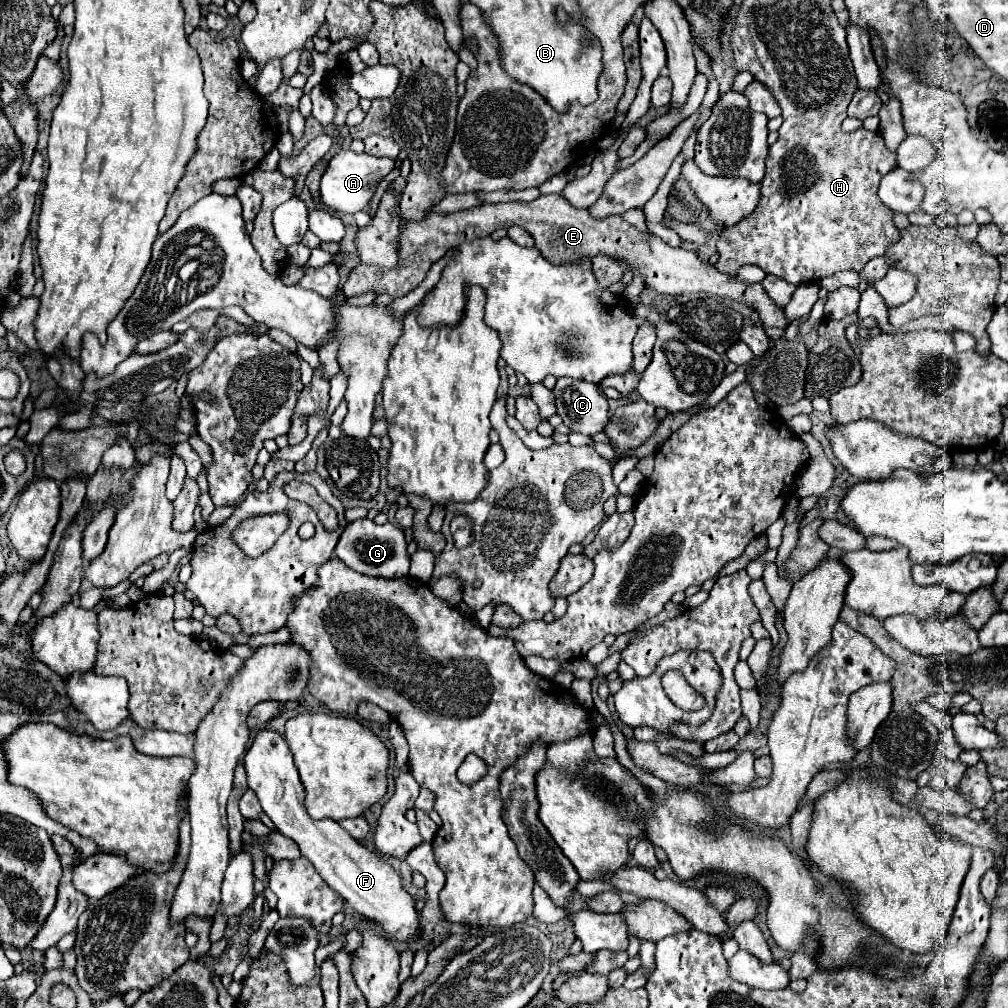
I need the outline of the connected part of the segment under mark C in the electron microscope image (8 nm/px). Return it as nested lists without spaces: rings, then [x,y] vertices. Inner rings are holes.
[[[558,379],[554,387],[556,413],[570,431],[594,435],[602,433],[608,423],[608,399],[598,385],[576,379]]]

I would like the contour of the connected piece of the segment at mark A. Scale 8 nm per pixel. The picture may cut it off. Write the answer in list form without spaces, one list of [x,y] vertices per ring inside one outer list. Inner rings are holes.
[[[340,151],[328,165],[326,173],[320,181],[322,191],[322,203],[336,213],[354,215],[358,211],[368,211],[368,205],[376,193],[378,183],[394,169],[394,159],[388,157],[370,157],[366,153],[352,153],[352,151]]]

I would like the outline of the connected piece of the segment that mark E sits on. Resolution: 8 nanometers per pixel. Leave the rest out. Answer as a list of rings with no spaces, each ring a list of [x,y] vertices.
[[[540,195],[532,203],[516,203],[516,201],[496,203],[496,205],[486,203],[486,205],[472,207],[466,211],[456,211],[456,213],[430,213],[428,219],[424,219],[424,223],[412,223],[412,227],[402,229],[400,233],[402,255],[392,275],[384,275],[380,269],[366,267],[360,263],[344,283],[344,293],[352,297],[358,293],[366,293],[370,289],[380,291],[382,287],[388,285],[390,295],[404,297],[424,281],[428,269],[440,257],[444,257],[444,253],[450,247],[454,247],[462,239],[480,239],[500,227],[508,229],[512,225],[524,227],[534,237],[536,249],[552,263],[572,263],[574,259],[580,259],[580,257],[596,257],[598,253],[604,253],[614,259],[624,259],[630,271],[638,269],[646,277],[646,285],[658,293],[664,293],[664,295],[708,293],[722,299],[732,299],[752,307],[758,313],[764,327],[782,327],[782,329],[788,327],[784,309],[778,307],[766,295],[760,283],[742,283],[734,275],[718,273],[714,265],[702,261],[698,255],[684,249],[674,249],[666,245],[662,239],[658,239],[656,235],[640,233],[638,229],[628,225],[620,215],[610,215],[602,221],[596,221],[592,219],[592,215],[588,215],[586,209],[576,209],[568,205],[560,195]]]

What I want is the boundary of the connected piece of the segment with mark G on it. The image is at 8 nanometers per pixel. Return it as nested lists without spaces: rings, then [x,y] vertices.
[[[356,519],[350,521],[334,549],[336,557],[342,559],[350,569],[368,575],[368,577],[382,577],[382,579],[398,579],[408,575],[408,553],[406,553],[406,541],[404,533],[400,533],[400,527],[392,523],[376,525],[370,519]]]

